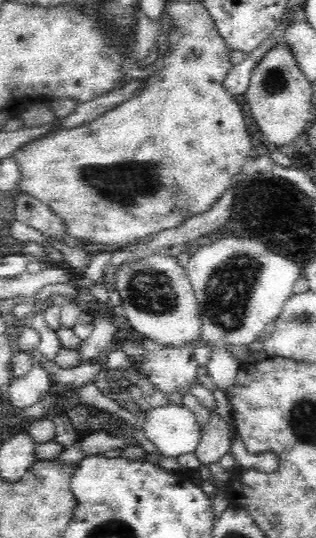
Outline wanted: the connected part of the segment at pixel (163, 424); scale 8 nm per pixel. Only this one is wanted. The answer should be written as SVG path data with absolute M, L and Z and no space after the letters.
M168 404L146 410L142 433L164 456L194 452L201 441L201 428L191 410Z

